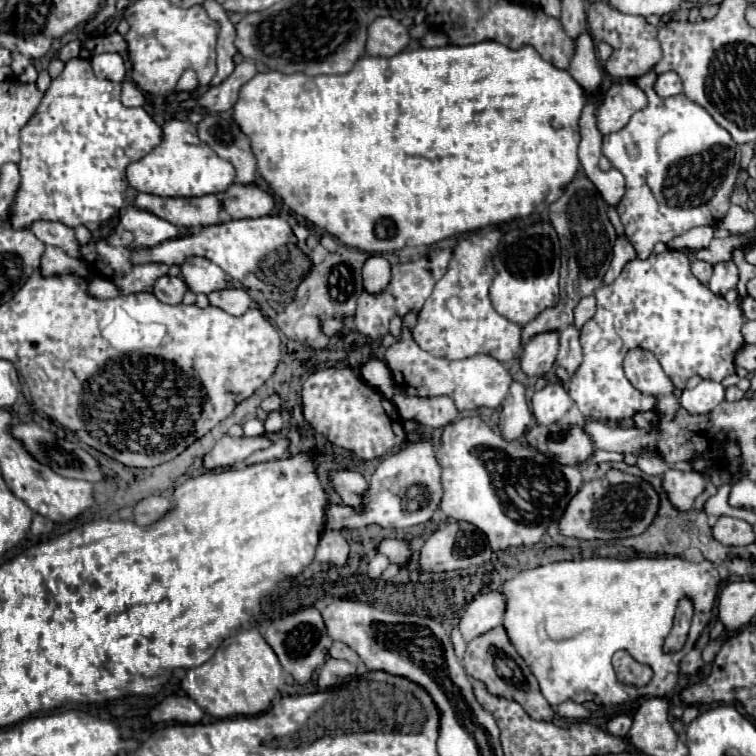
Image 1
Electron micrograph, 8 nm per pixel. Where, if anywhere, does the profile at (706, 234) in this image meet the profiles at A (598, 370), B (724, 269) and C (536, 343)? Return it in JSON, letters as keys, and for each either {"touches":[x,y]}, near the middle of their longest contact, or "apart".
{"A":{"touches":[678,250]},"B":"apart","C":"apart"}

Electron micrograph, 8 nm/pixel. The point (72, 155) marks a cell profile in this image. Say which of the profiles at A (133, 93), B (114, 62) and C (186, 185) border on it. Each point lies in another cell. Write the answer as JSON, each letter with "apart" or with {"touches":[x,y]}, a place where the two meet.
{"A":{"touches":[122,103]},"B":{"touches":[101,78]},"C":{"touches":[142,156]}}

